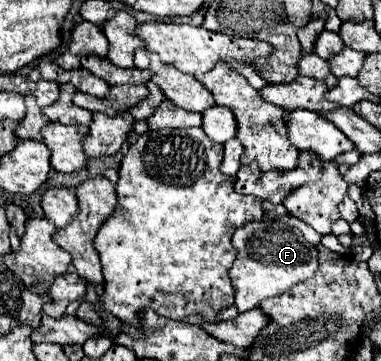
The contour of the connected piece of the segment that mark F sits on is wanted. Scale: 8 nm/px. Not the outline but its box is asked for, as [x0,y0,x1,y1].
[230,218,318,312]

